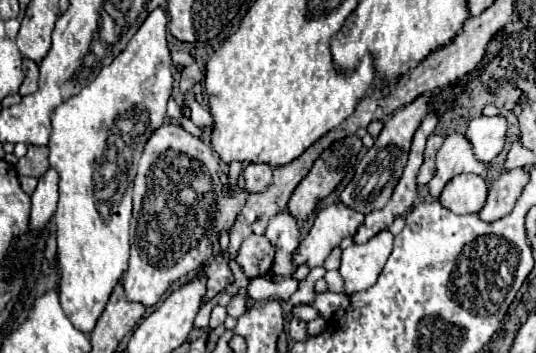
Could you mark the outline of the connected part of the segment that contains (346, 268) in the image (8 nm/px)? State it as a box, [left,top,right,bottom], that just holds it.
[340,230,394,296]

